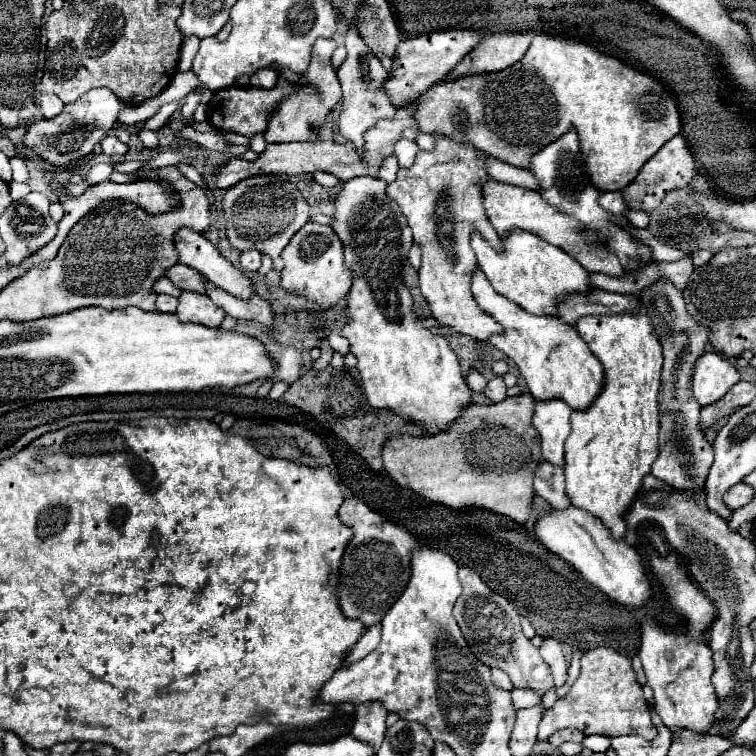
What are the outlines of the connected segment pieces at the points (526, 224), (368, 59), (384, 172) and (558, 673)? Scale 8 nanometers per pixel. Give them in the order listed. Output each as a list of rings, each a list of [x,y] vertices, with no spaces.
[[[488,180],[484,184],[484,196],[486,196],[486,200],[484,200],[486,214],[488,214],[494,230],[500,236],[504,236],[512,228],[524,228],[528,232],[538,234],[548,244],[562,248],[566,254],[570,254],[574,260],[578,260],[588,272],[602,272],[608,276],[620,276],[618,258],[612,258],[612,254],[600,254],[600,250],[588,250],[588,242],[584,242],[584,238],[576,238],[576,220],[564,218],[562,214],[556,214],[556,210],[552,210],[552,206],[544,206],[542,198],[534,190]]]
[[[348,30],[348,34],[346,34],[346,50],[348,50],[348,56],[338,70],[338,80],[340,80],[342,92],[344,92],[340,118],[338,118],[338,134],[340,134],[340,138],[346,138],[358,150],[362,150],[364,148],[364,132],[368,128],[372,128],[378,120],[394,118],[396,108],[392,106],[388,92],[384,88],[384,84],[388,82],[388,74],[386,74],[384,66],[368,50],[368,46],[364,46],[364,42],[360,40],[360,36],[356,36],[354,30]]]
[[[386,156],[380,170],[378,170],[378,178],[380,180],[386,180],[386,182],[392,182],[396,178],[396,172],[398,172],[398,160],[396,156]]]
[[[544,638],[542,646],[540,646],[540,654],[552,668],[555,687],[561,687],[566,682],[566,660],[562,654],[561,643],[554,638]]]

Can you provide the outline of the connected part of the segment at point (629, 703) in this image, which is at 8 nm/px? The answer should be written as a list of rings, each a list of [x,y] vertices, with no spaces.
[[[594,648],[582,656],[580,676],[570,692],[556,700],[554,708],[544,708],[538,726],[538,740],[548,738],[552,732],[562,728],[578,728],[586,736],[622,736],[638,734],[642,738],[656,738],[656,728],[648,716],[648,704],[644,700],[642,686],[636,680],[630,658],[618,654],[612,648]]]

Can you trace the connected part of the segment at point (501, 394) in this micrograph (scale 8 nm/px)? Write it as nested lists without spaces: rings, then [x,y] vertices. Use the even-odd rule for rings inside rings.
[[[502,376],[492,378],[492,380],[488,382],[488,386],[486,386],[484,394],[486,394],[492,402],[502,402],[502,400],[506,398],[506,384],[504,384]]]

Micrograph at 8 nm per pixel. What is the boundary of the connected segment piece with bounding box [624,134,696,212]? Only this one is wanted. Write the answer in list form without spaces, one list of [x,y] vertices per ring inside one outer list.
[[[676,134],[674,138],[670,138],[638,172],[638,176],[624,188],[624,198],[628,202],[630,208],[634,210],[646,210],[652,212],[654,208],[658,208],[658,204],[664,200],[664,196],[672,190],[680,190],[686,188],[690,184],[690,180],[696,174],[696,162],[694,156],[684,140],[682,134]]]

